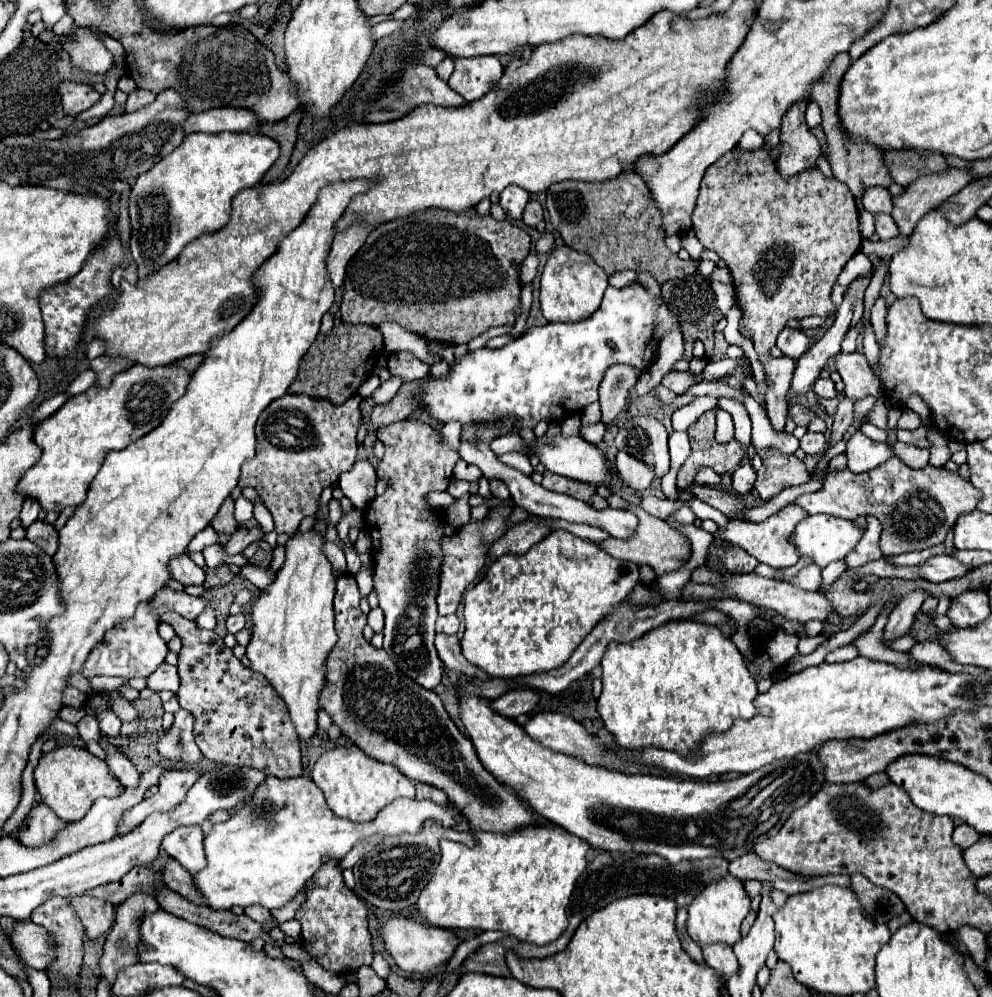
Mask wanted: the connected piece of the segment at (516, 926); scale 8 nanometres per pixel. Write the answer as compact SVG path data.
M542 823L508 835L478 831L474 847L448 839L440 847L442 861L416 901L418 913L432 927L502 931L534 945L546 945L564 933L572 889L588 865L586 841Z

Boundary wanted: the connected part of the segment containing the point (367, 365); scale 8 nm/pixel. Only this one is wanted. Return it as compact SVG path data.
M338 323L334 325L330 335L318 333L316 341L300 359L298 377L290 385L290 393L306 393L314 399L332 401L332 405L342 405L350 399L362 381L368 377L375 364L382 355L382 333L378 327L372 325L348 325Z

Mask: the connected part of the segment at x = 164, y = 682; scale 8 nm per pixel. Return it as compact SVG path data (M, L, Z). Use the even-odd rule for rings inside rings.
M162 663L148 679L146 679L146 687L160 693L160 691L172 691L176 693L178 691L178 685L180 685L180 679L178 679L178 669L174 665L168 665L168 663Z

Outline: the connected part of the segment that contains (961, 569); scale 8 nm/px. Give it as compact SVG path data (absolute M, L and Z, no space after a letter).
M936 555L930 557L928 561L918 565L918 573L922 579L932 581L932 583L942 583L948 579L956 579L962 577L966 571L972 571L972 567L956 561L952 555Z

